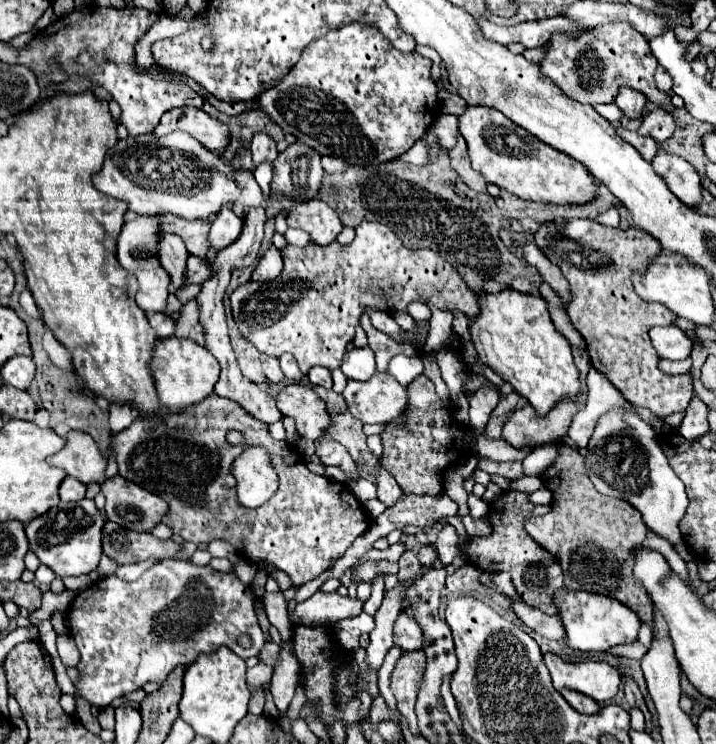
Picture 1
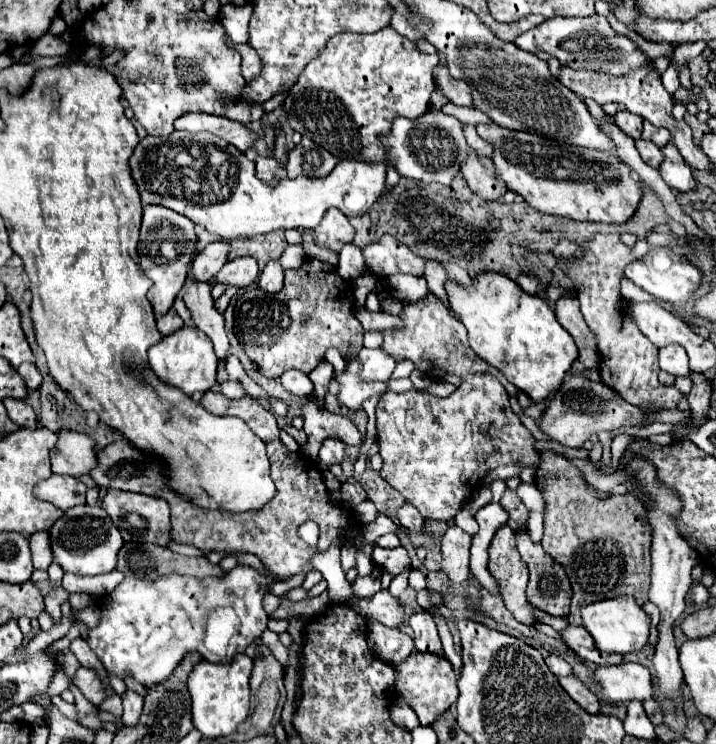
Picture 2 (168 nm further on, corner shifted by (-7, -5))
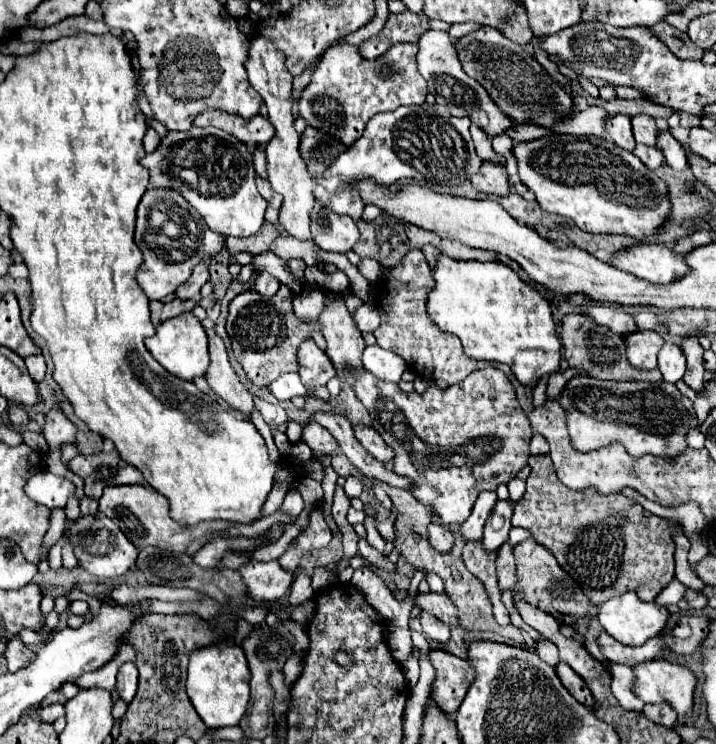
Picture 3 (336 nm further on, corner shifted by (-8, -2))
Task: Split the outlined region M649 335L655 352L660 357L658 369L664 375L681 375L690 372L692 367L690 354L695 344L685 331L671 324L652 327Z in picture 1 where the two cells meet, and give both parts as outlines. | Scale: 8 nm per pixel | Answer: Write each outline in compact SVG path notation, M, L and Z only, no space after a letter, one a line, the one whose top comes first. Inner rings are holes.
M674 324L652 327L649 335L655 352L660 359L670 361L688 359L695 345L689 339L688 334Z
M660 359L658 361L658 369L664 373L664 375L681 375L686 372L690 372L692 367L692 359L683 359L680 361L670 361L666 359Z

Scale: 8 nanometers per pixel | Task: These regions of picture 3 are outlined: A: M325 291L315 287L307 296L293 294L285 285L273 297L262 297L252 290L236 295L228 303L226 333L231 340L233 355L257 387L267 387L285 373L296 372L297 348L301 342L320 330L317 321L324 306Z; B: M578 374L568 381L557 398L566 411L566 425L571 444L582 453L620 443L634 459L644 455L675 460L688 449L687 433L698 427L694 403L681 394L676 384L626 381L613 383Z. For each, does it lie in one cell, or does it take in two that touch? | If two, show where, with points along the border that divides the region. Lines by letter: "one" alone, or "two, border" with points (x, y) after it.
A: two, border (294, 294), (291, 304), (295, 315), (302, 321), (316, 321)
B: one

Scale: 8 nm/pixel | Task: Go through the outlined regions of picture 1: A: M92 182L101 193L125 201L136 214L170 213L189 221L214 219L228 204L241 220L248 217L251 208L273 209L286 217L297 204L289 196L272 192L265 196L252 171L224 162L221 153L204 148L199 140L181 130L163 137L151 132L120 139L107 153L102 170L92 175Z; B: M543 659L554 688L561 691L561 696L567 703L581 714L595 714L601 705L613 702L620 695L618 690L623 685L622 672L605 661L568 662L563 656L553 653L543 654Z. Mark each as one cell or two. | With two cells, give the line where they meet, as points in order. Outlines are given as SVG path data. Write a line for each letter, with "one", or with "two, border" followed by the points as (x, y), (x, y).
A: one
B: two, border (562, 691), (565, 687), (571, 688), (601, 704)

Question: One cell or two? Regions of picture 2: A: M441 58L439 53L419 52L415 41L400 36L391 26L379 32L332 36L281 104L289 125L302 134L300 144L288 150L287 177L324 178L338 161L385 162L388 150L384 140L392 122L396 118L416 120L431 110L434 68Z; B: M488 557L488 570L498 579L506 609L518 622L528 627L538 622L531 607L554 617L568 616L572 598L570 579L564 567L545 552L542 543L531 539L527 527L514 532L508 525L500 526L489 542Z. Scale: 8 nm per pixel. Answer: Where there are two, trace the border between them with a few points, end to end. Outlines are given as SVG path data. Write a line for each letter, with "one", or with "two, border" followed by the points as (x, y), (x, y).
A: two, border (302, 137), (309, 137), (339, 160)
B: two, border (515, 532), (515, 546), (528, 571), (528, 580), (524, 593), (531, 606)

